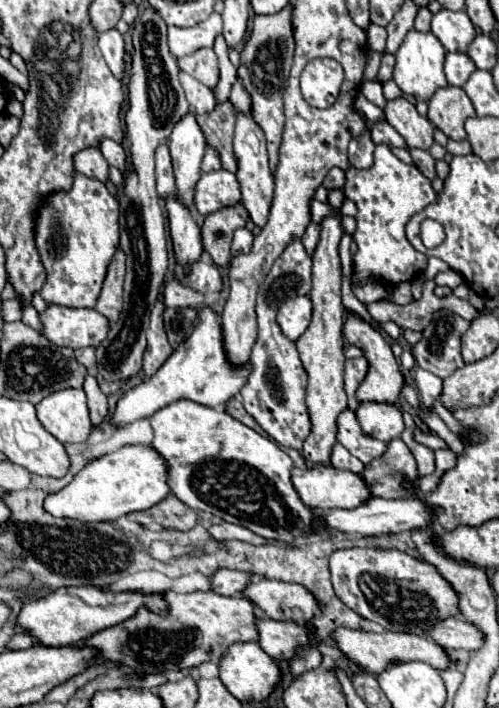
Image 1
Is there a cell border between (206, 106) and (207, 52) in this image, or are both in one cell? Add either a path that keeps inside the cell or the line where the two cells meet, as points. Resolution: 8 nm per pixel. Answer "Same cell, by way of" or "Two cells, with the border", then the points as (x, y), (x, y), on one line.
Two cells, with the border (180, 70), (192, 75), (201, 83), (213, 89)

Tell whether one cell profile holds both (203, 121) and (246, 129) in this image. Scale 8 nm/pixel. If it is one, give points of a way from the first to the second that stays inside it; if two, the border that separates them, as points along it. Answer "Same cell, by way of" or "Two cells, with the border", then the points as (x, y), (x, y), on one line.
Two cells, with the border (229, 100), (236, 107), (236, 127), (233, 137), (233, 147), (238, 163), (236, 174)

